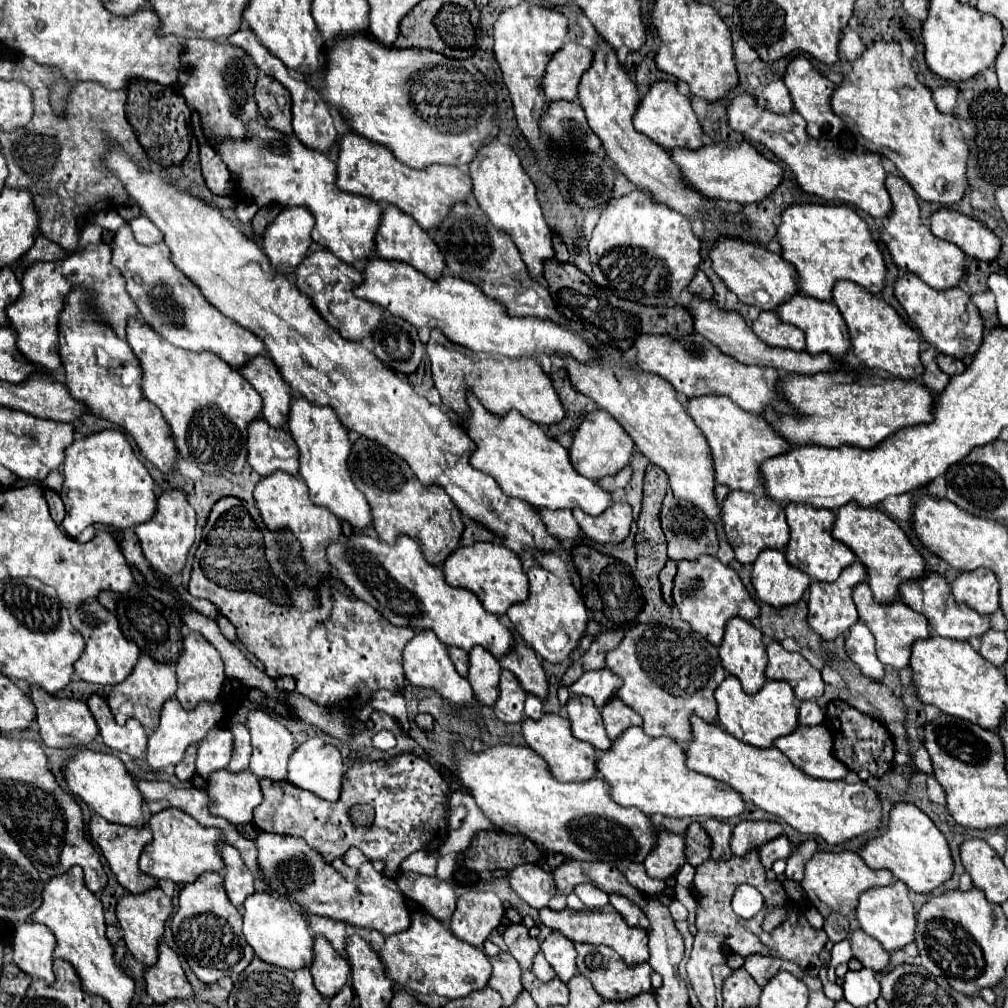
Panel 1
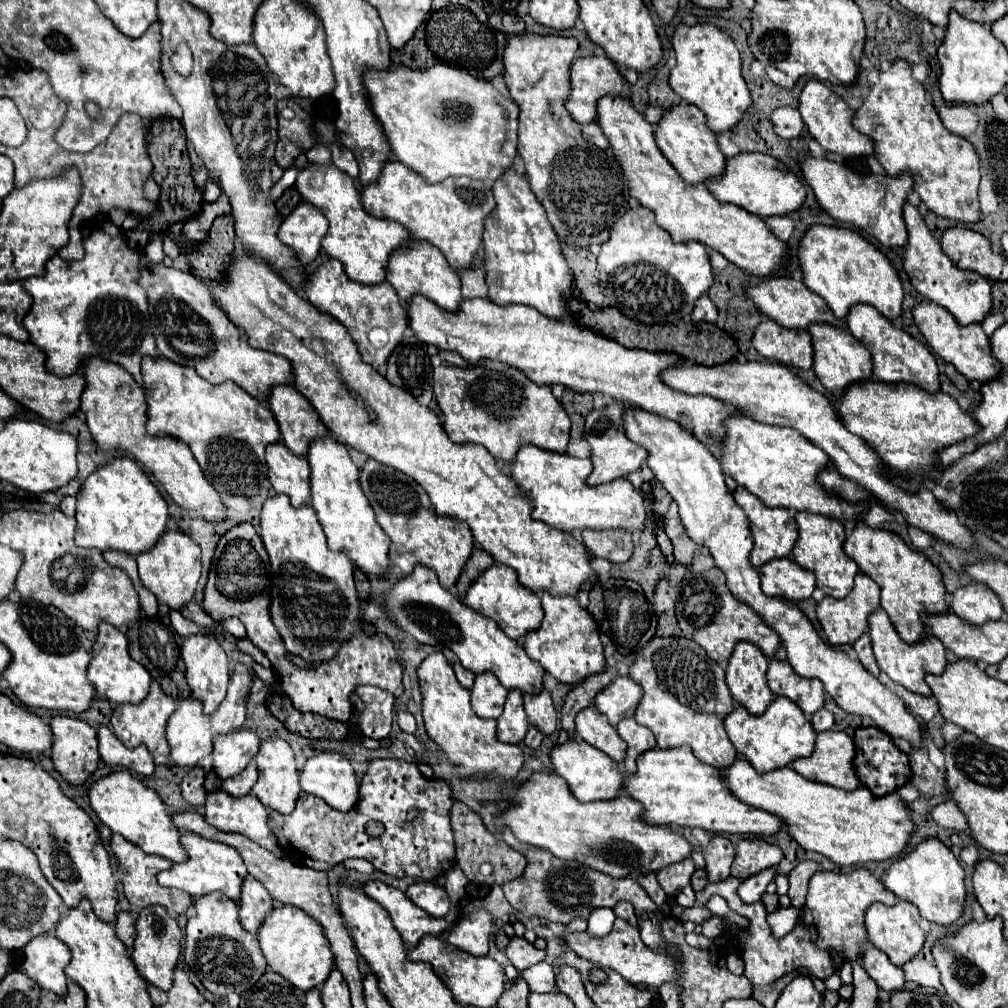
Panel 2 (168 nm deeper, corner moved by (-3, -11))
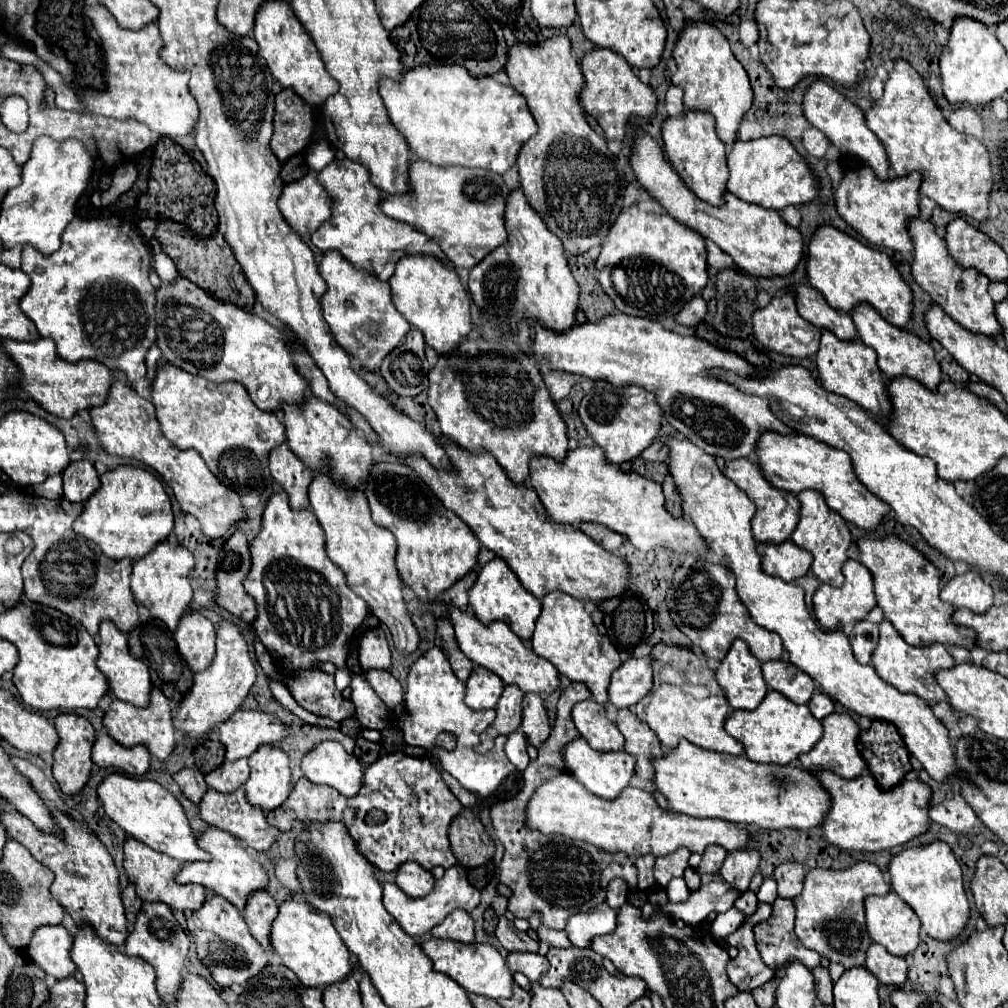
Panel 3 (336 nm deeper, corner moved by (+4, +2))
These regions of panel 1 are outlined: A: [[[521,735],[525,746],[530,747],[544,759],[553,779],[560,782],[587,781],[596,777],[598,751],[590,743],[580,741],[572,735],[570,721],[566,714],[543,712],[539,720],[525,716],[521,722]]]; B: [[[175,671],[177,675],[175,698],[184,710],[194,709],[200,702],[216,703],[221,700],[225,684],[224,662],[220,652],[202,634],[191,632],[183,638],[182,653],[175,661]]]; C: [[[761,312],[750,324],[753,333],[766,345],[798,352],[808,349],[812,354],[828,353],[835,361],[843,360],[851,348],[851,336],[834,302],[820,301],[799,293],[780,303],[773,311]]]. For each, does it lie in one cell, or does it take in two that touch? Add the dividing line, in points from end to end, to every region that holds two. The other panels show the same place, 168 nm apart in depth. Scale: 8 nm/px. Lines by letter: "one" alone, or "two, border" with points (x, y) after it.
A: one
B: one
C: two, border (772, 311), (781, 320), (794, 324), (804, 333), (804, 340), (808, 348)

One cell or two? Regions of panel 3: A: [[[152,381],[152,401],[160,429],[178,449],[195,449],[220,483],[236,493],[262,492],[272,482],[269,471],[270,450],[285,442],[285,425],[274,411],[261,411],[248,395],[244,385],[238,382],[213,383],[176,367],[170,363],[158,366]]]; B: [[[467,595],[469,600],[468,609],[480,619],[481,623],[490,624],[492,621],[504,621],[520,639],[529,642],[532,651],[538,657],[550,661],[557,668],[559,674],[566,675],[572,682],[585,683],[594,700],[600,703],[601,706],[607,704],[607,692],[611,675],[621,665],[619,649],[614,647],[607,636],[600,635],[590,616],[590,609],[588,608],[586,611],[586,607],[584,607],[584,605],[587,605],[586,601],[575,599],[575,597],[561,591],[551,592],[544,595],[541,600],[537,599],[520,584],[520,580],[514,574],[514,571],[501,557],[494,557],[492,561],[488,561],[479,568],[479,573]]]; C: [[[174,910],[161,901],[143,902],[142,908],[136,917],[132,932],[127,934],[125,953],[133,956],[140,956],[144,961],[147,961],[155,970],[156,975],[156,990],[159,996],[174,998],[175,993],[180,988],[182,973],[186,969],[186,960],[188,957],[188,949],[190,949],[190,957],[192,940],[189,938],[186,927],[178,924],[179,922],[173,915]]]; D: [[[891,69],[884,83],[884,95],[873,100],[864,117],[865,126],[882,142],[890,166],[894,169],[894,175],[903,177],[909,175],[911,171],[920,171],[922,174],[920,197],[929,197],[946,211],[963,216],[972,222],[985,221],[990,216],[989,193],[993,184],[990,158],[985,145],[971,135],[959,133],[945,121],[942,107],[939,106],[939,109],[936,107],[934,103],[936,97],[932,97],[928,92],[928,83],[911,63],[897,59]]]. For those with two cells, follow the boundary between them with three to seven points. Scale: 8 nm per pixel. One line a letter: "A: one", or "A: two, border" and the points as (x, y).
A: one
B: two, border (541, 600), (541, 611), (537, 616), (533, 632), (528, 640)
C: one
D: one

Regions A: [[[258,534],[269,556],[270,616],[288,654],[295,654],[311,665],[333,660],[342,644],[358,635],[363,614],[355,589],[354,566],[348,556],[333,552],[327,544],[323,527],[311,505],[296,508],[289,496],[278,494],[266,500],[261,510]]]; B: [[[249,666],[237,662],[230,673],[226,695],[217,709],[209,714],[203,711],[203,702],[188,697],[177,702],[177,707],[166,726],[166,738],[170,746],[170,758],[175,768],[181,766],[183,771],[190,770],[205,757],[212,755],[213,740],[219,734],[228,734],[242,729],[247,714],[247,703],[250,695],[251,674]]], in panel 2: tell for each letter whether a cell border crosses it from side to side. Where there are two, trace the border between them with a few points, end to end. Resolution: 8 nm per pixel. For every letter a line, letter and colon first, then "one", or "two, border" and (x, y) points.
A: one
B: one

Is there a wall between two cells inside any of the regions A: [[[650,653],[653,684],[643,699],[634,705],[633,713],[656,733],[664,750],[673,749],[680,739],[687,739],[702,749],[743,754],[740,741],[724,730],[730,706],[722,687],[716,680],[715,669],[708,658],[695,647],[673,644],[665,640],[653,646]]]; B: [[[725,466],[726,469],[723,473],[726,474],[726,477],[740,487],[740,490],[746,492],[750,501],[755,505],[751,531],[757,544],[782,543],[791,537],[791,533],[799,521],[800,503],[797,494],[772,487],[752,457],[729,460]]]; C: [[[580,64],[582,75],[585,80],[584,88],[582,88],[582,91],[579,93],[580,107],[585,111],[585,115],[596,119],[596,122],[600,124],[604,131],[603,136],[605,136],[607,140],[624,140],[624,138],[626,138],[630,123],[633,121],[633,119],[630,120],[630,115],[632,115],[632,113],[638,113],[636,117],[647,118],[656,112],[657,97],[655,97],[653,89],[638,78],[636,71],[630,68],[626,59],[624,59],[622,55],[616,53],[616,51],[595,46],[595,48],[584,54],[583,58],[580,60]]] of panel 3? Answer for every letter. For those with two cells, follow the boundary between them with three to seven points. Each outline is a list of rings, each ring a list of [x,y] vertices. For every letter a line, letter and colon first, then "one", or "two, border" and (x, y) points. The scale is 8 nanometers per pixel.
A: one
B: one
C: one

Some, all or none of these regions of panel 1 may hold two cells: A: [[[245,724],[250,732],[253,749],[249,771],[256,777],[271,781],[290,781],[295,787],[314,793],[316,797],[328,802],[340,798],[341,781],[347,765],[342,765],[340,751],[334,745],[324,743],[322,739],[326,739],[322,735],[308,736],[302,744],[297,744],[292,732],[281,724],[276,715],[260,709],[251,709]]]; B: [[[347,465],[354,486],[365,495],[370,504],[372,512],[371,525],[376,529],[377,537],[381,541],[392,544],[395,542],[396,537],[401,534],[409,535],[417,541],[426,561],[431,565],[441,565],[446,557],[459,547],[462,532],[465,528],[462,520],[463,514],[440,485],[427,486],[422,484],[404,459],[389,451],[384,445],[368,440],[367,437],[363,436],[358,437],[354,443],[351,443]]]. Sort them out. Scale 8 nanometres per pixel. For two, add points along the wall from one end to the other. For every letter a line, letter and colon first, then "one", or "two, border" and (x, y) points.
A: two, border (297, 744), (287, 760), (287, 779)
B: one

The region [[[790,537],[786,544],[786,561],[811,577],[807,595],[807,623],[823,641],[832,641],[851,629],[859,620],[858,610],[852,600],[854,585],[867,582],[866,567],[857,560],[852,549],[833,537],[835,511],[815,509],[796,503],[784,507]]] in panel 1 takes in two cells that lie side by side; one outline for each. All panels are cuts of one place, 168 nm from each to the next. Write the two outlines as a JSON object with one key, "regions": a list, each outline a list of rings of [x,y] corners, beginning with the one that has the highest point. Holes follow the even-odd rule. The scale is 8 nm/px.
{"regions":[[[[796,503],[786,504],[784,507],[790,537],[786,544],[786,561],[789,565],[800,569],[811,577],[812,581],[834,582],[845,567],[856,562],[857,557],[852,549],[833,537],[832,529],[835,521],[835,511],[829,509],[815,509],[809,505]]],[[[856,560],[845,567],[834,582],[812,581],[807,595],[807,623],[823,641],[832,641],[851,629],[859,620],[858,610],[852,600],[854,585],[867,582],[866,567]]]]}

